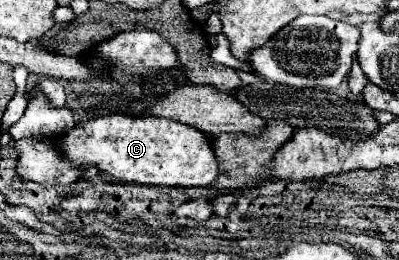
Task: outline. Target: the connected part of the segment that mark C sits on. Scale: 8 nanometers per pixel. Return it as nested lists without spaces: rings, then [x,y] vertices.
[[[113,112],[77,124],[59,138],[59,148],[75,166],[97,166],[119,182],[161,186],[211,186],[219,176],[215,150],[203,132],[179,120]]]

